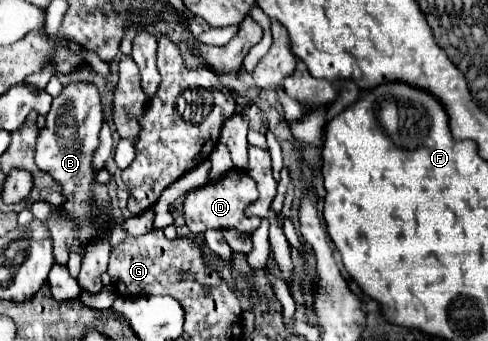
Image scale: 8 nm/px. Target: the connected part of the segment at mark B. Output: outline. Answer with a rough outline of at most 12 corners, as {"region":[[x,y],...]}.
{"region":[[93,82],[53,98],[35,162],[61,186],[81,236],[49,220],[57,264],[113,222],[91,154],[103,106]]}

